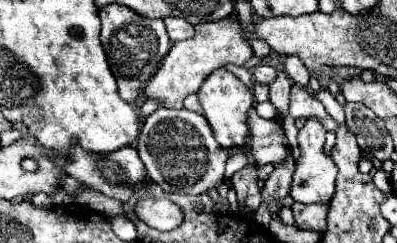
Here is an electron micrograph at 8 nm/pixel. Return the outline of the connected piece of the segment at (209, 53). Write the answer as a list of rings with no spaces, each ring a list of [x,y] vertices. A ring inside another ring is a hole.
[[[224,17],[224,21],[212,21],[212,23],[202,23],[194,27],[196,35],[188,41],[174,43],[168,55],[164,57],[160,69],[152,77],[152,81],[144,89],[146,99],[164,99],[164,107],[170,109],[180,109],[182,101],[186,95],[196,93],[202,85],[202,81],[216,69],[226,67],[226,65],[244,65],[254,53],[250,43],[244,39],[242,27],[236,19]]]

